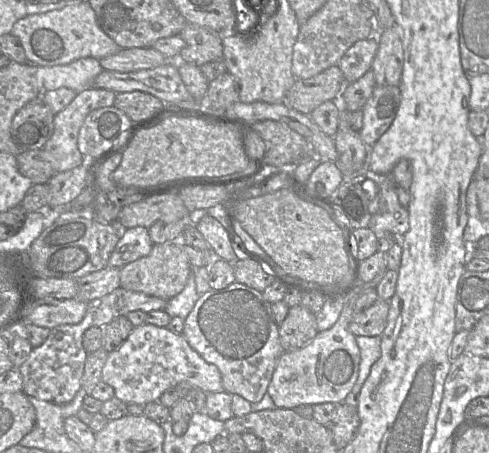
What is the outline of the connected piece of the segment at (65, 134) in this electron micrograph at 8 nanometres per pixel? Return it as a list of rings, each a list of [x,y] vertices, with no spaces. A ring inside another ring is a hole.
[[[89,88],[78,93],[68,106],[54,116],[54,130],[43,149],[55,173],[71,170],[82,164],[83,155],[78,149],[78,135],[86,116],[93,110],[114,106],[115,99],[116,93],[112,90]]]

